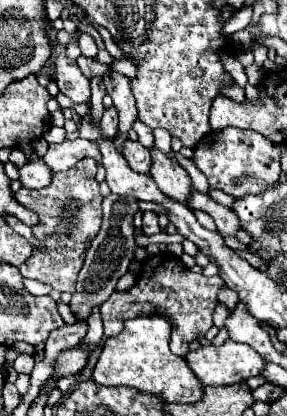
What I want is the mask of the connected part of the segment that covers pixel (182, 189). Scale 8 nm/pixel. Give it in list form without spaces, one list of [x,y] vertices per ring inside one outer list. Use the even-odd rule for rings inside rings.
[[[153,150],[151,156],[153,156],[151,176],[157,182],[159,190],[167,194],[171,200],[187,206],[191,200],[191,178],[185,172],[185,168],[181,168],[177,160],[161,154],[159,150]]]

